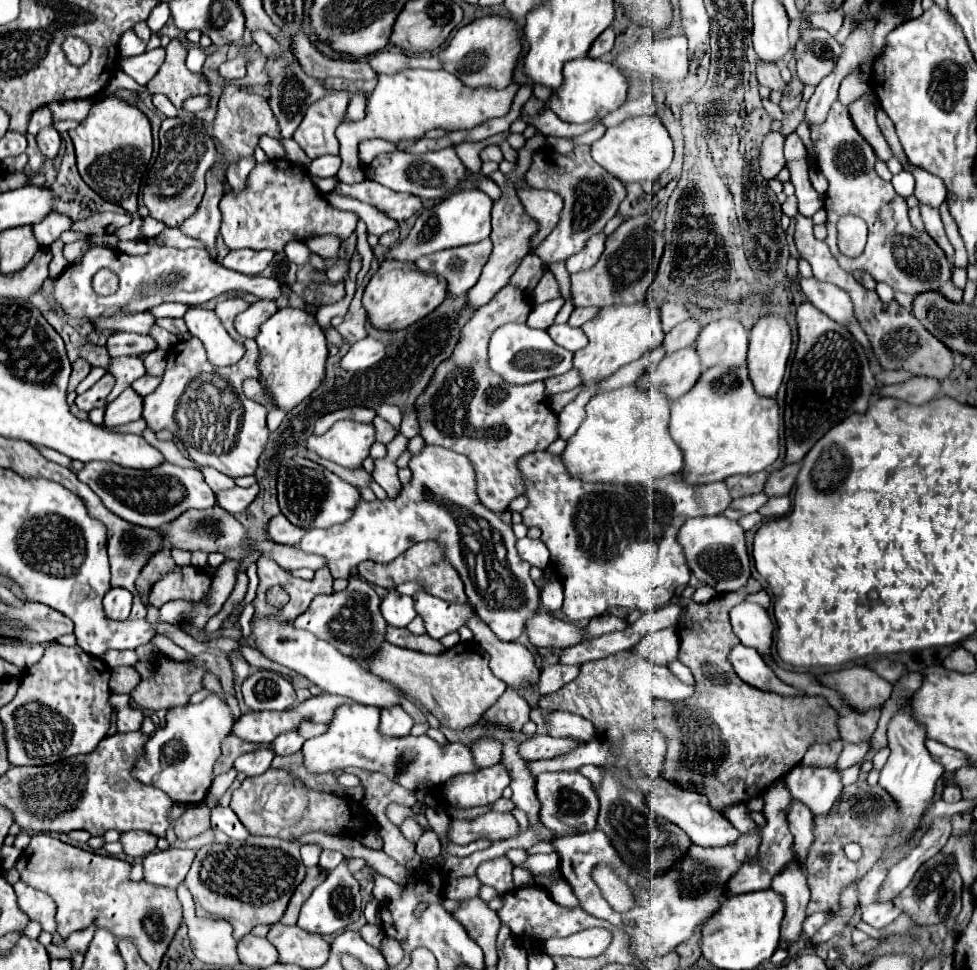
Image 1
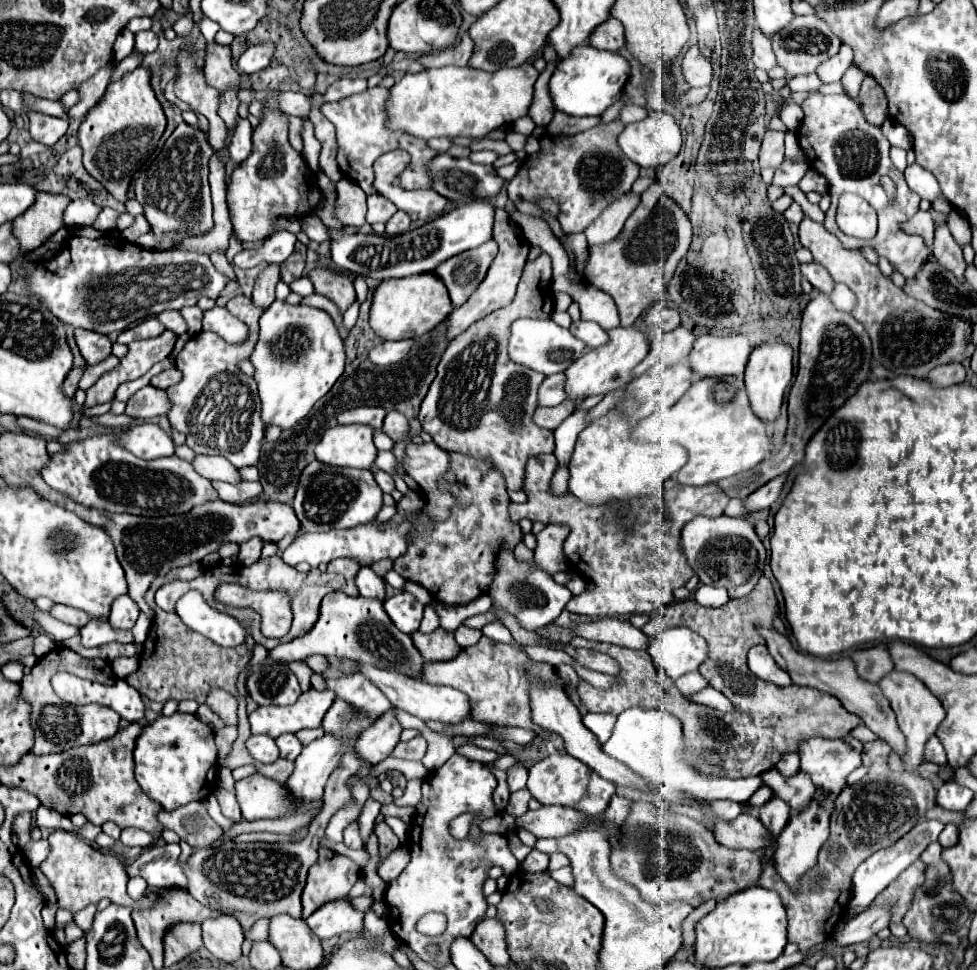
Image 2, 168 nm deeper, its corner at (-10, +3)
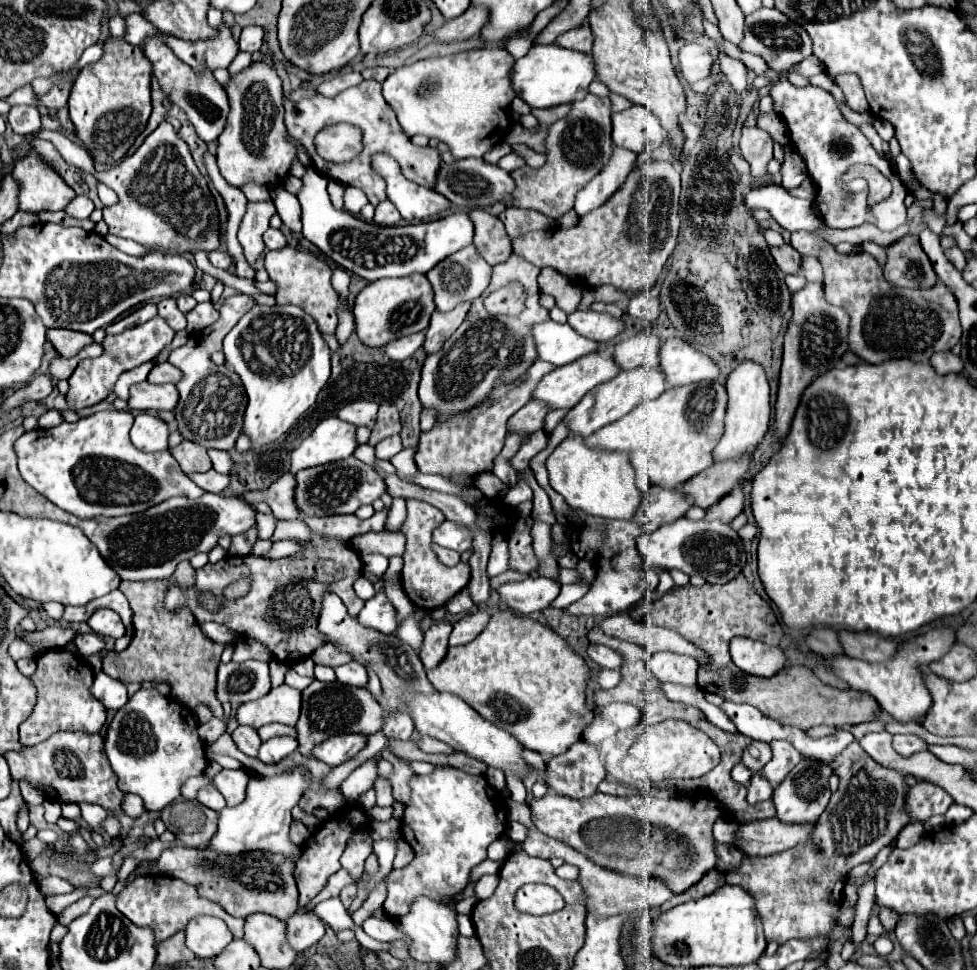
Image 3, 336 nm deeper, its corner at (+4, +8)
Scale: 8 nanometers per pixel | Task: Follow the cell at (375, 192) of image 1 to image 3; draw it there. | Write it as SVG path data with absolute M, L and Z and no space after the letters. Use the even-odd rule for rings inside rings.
M386 152L372 156L372 168L386 180L388 200L396 204L406 222L424 222L426 218L450 208L450 202L432 188L424 188L406 180L398 168L398 162L392 156L386 156Z

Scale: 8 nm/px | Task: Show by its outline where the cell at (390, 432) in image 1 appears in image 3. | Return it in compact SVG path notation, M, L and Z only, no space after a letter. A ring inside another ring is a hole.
M382 404L378 410L378 418L376 418L376 424L374 424L374 430L372 430L368 444L376 446L380 440L394 436L394 434L400 434L398 410L392 404Z

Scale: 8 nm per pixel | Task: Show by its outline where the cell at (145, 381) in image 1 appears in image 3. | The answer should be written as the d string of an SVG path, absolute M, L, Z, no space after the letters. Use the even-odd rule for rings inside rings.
M162 362L162 364L156 364L152 370L150 370L150 376L148 376L148 382L150 384L166 384L166 382L172 382L176 384L180 380L182 372L176 368L176 366L170 366L168 362Z

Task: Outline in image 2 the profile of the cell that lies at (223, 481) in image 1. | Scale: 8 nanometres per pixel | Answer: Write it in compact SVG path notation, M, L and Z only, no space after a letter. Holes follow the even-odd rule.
M196 455L192 465L196 473L200 473L210 481L226 481L226 483L242 481L236 467L222 455Z

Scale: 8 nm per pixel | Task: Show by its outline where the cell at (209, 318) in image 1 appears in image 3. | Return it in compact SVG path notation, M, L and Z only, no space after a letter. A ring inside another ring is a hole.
M204 302L204 304L196 304L196 308L190 314L186 314L186 318L188 318L186 330L192 334L196 330L202 330L202 328L214 324L220 318L220 314L212 302Z

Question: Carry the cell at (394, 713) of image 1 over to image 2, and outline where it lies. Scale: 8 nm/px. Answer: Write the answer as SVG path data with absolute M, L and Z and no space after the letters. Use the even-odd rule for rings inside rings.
M388 711L370 729L360 733L360 737L354 743L356 745L354 753L368 765L372 763L376 765L392 753L392 749L400 741L400 733L402 733L402 725L396 721L394 713Z

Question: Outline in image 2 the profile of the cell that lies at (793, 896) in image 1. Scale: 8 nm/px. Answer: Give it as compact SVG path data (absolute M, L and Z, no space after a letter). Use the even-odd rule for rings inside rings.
M816 787L816 795L812 797L812 801L800 813L790 817L788 825L782 829L780 837L776 839L776 851L774 851L776 869L784 877L784 881L788 881L788 885L792 885L794 889L798 885L798 879L812 865L816 865L818 851L824 845L824 841L828 839L828 821L830 821L830 815L834 811L834 801L836 801L836 795L824 793L824 789Z

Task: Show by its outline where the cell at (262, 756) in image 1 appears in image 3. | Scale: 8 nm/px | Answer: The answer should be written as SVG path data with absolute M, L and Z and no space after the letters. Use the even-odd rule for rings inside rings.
M236 726L232 730L232 740L236 742L236 746L246 754L246 756L258 756L258 748L262 744L258 732L250 726Z

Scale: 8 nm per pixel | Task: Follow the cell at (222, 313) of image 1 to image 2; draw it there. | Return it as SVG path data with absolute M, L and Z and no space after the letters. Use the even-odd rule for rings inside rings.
M236 295L230 299L226 308L231 314L238 316L238 319L244 319L244 323L250 327L248 339L242 345L230 345L216 333L208 331L202 331L196 337L192 337L176 357L176 367L184 373L184 379L166 391L168 397L172 397L172 409L168 413L168 419L174 429L186 435L186 445L192 447L196 453L222 455L234 467L240 469L258 463L266 431L266 425L260 419L260 399L256 381L238 369L238 361L248 359L256 345L258 319L266 309L256 307L252 299L244 295ZM236 373L238 373L238 383L236 383ZM212 439L216 439L216 445L212 445Z

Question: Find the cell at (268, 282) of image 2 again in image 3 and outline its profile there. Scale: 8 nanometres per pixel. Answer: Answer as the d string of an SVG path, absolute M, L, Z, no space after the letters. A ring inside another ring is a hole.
M272 200L248 204L248 210L246 210L240 230L238 230L238 240L244 248L244 256L246 256L246 262L250 264L250 268L254 268L256 260L264 252L262 234L270 228L270 218L274 212L276 212L276 208L274 208Z

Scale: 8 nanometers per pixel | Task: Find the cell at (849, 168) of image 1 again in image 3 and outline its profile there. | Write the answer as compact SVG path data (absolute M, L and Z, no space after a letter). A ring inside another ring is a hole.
M786 78L778 80L772 90L770 90L770 96L774 98L774 110L786 120L786 126L790 130L790 140L794 142L798 154L804 158L806 162L806 168L808 168L808 174L812 178L812 182L816 184L818 192L816 192L816 206L826 222L826 226L830 228L852 228L852 226L860 226L864 220L860 218L860 212L864 212L864 202L866 198L854 198L848 208L844 210L842 204L840 204L840 198L848 192L848 190L854 190L854 182L842 182L842 176L846 174L848 166L852 164L874 164L878 166L878 170L892 182L892 196L888 200L884 200L882 204L878 204L878 208L886 208L892 206L892 208L906 208L904 206L904 198L908 194L906 186L900 182L900 178L896 176L892 164L882 158L874 148L872 144L868 142L868 138L856 128L852 126L850 122L844 120L844 116L840 114L834 98L822 90L822 88L816 88L816 86L806 86L806 88L796 88L794 84L790 84Z

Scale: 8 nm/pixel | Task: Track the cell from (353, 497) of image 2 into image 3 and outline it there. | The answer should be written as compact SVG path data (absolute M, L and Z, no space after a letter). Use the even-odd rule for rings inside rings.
M354 456L338 460L334 464L322 464L322 468L306 468L306 472L296 472L294 502L302 516L334 516L334 514L354 514L360 506L372 504L386 492L382 476L368 464L362 464Z

